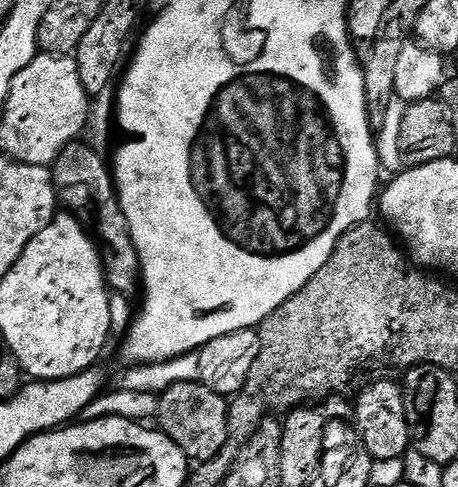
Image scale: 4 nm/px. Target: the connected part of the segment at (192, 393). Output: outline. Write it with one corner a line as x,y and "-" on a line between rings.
196,380
168,387
168,391
160,394
158,403
156,421
161,432
171,437
176,447
180,447
180,451
184,451
191,462
211,461
227,448
230,439
230,406
223,394
212,391
212,387

